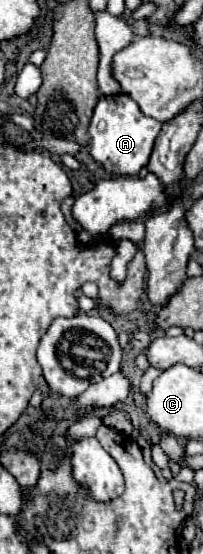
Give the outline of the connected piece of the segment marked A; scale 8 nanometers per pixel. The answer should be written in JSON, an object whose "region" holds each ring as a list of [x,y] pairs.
{"region":[[[124,93],[102,97],[94,109],[90,121],[90,153],[96,163],[100,163],[106,173],[112,175],[138,175],[146,167],[156,135],[160,133],[160,123],[154,117],[148,117],[140,107]]]}

